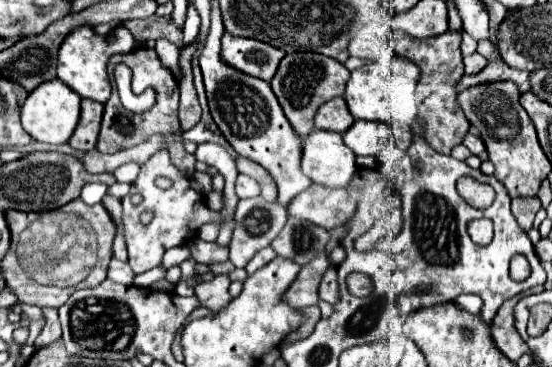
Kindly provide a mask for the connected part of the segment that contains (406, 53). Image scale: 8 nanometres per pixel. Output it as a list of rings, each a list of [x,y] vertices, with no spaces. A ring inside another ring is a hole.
[[[392,28],[392,46],[396,54],[412,60],[420,68],[420,80],[416,88],[418,118],[422,120],[422,138],[440,154],[450,154],[450,150],[462,142],[470,124],[456,104],[456,82],[464,74],[464,62],[460,54],[460,32],[446,32],[432,38],[412,38],[406,32]]]

